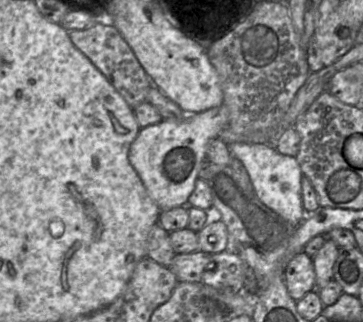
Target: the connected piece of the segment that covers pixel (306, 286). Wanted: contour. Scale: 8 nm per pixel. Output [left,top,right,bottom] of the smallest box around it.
[284,251,316,301]

